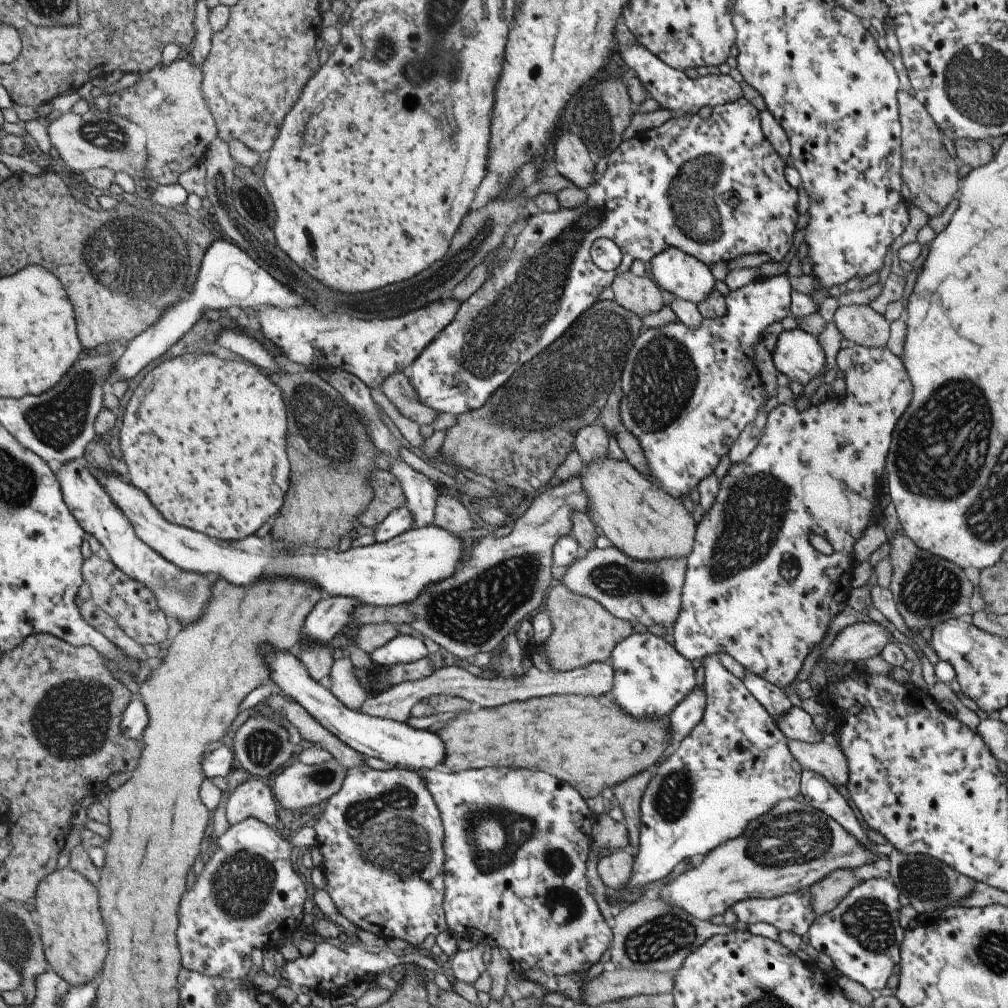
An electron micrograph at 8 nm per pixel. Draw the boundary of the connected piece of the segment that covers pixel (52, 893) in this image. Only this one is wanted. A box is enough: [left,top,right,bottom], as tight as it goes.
[32,866,109,985]

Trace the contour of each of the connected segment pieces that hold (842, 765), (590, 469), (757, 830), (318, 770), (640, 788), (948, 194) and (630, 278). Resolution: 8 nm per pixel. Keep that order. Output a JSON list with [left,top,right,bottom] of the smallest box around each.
[[788,739,849,786],[578,457,697,561],[663,799,877,921],[272,758,347,809],[613,764,658,848],[897,91,962,218],[611,269,666,318]]

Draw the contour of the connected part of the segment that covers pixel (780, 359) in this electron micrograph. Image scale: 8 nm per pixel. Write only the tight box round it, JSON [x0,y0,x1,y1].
[772,328,827,385]

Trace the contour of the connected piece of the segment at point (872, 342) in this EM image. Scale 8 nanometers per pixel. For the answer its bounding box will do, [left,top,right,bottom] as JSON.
[833,305,889,347]

